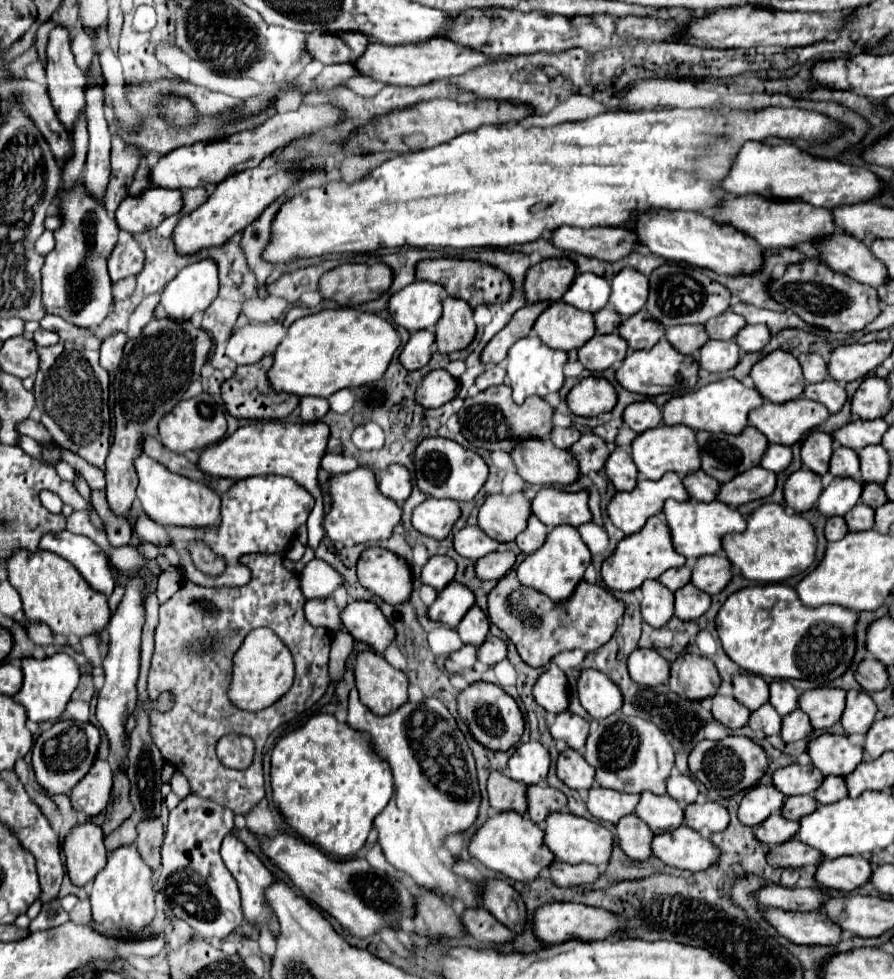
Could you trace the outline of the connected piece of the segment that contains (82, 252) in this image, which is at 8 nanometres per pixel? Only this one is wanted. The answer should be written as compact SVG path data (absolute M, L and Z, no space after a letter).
M77 180L71 190L59 188L55 200L61 226L53 232L55 248L45 256L41 268L43 306L45 312L53 312L81 328L95 328L105 320L113 304L107 258L117 244L119 226L107 216L105 204L93 200L93 196L85 192L83 180Z

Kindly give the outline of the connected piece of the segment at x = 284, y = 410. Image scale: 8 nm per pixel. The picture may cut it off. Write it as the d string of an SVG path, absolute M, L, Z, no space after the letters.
M265 356L257 364L247 364L239 366L235 374L221 384L221 396L227 412L233 418L249 418L249 420L279 420L291 414L299 406L299 398L287 392L273 392L269 388L269 378L267 372L273 364L273 356Z

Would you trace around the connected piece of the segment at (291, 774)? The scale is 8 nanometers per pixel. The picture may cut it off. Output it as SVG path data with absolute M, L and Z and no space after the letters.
M321 713L303 728L283 736L271 754L275 806L301 838L337 858L353 856L363 848L375 816L393 794L391 770L371 752L369 742L367 734Z

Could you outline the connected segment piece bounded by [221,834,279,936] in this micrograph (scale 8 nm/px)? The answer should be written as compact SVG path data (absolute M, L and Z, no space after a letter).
M227 834L223 838L223 844L221 844L221 858L225 862L225 866L229 868L229 872L233 874L233 878L237 880L239 884L239 890L241 890L241 906L243 906L243 914L249 922L253 922L259 930L267 928L273 932L273 936L277 936L277 920L273 918L273 914L269 912L269 908L265 908L265 888L273 884L273 874L265 868L265 864L235 836L235 834Z

